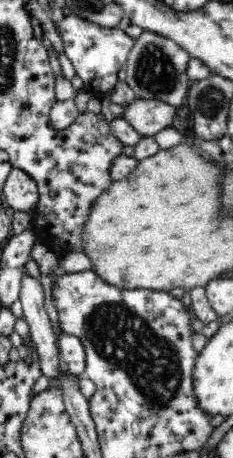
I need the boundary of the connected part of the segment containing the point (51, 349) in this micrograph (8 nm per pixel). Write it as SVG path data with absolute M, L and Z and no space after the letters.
M24 266L20 284L19 300L23 318L28 323L30 338L36 346L42 374L54 378L60 374L60 354L50 325L52 319L46 311L46 292L38 277L29 275Z

